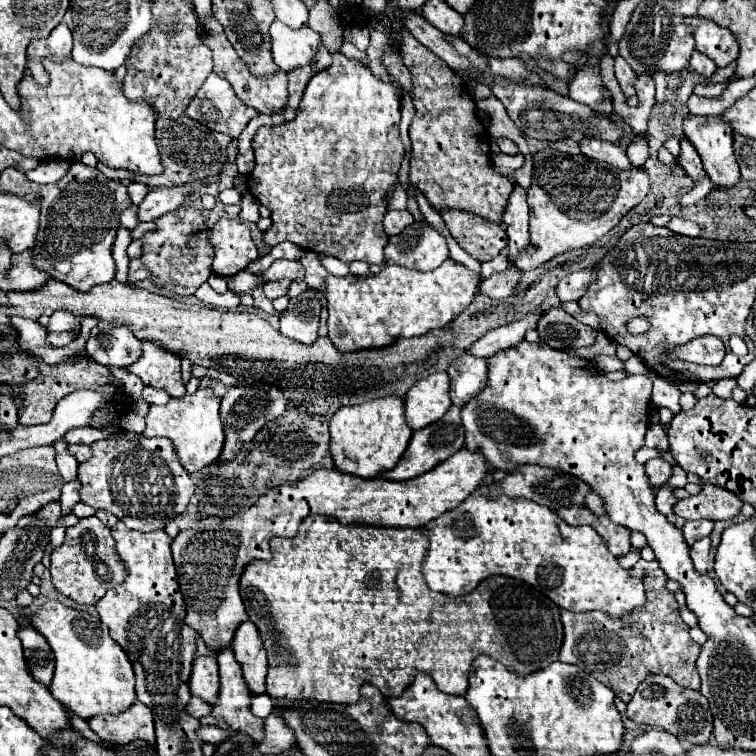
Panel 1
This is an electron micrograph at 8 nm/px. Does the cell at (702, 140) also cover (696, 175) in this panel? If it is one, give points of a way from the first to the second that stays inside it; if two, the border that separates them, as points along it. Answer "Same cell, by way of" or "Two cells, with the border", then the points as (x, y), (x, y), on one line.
Two cells, with the border (683, 137), (698, 152), (702, 165), (706, 170), (707, 178)

